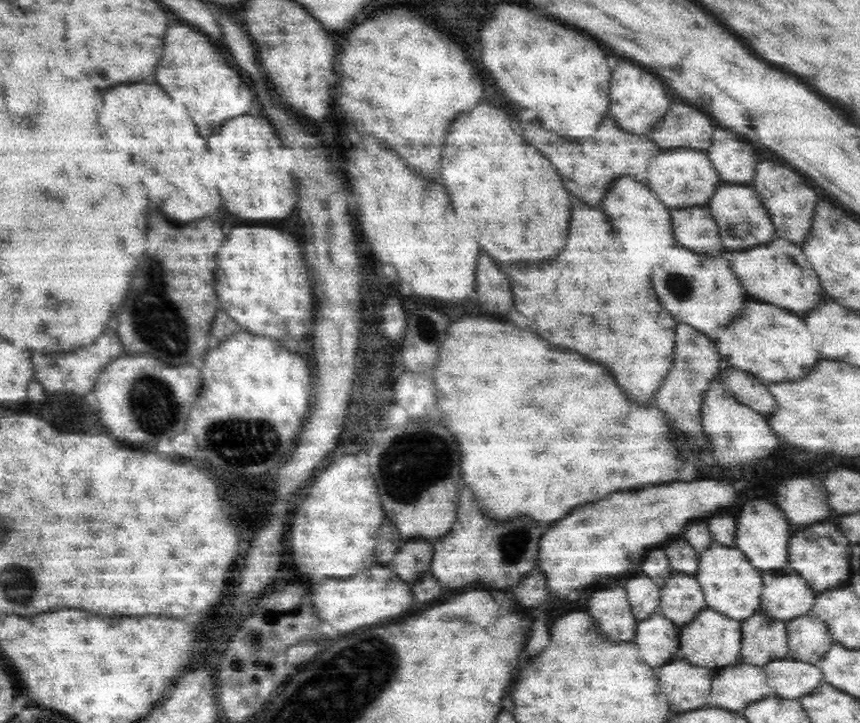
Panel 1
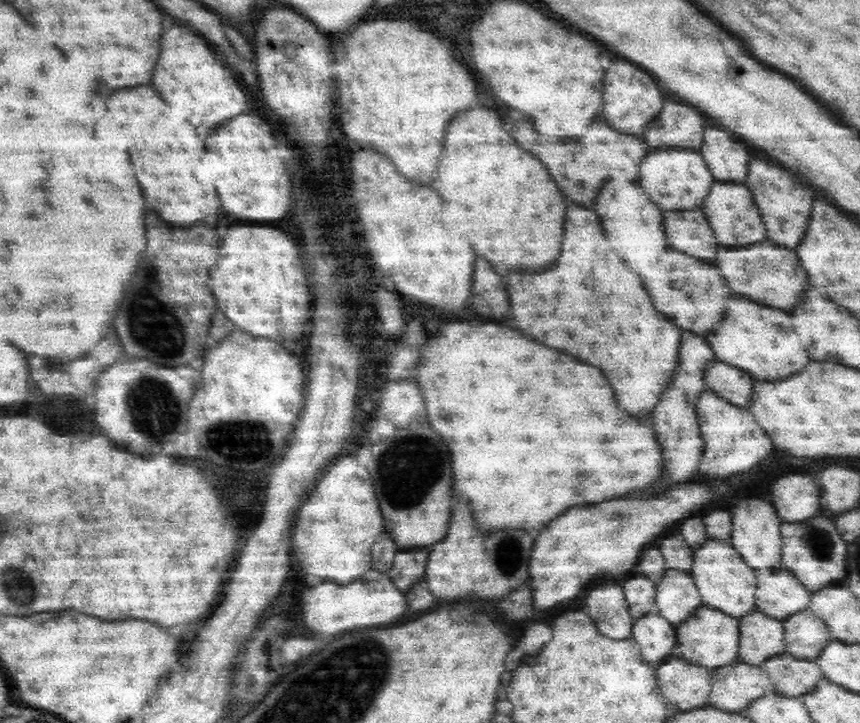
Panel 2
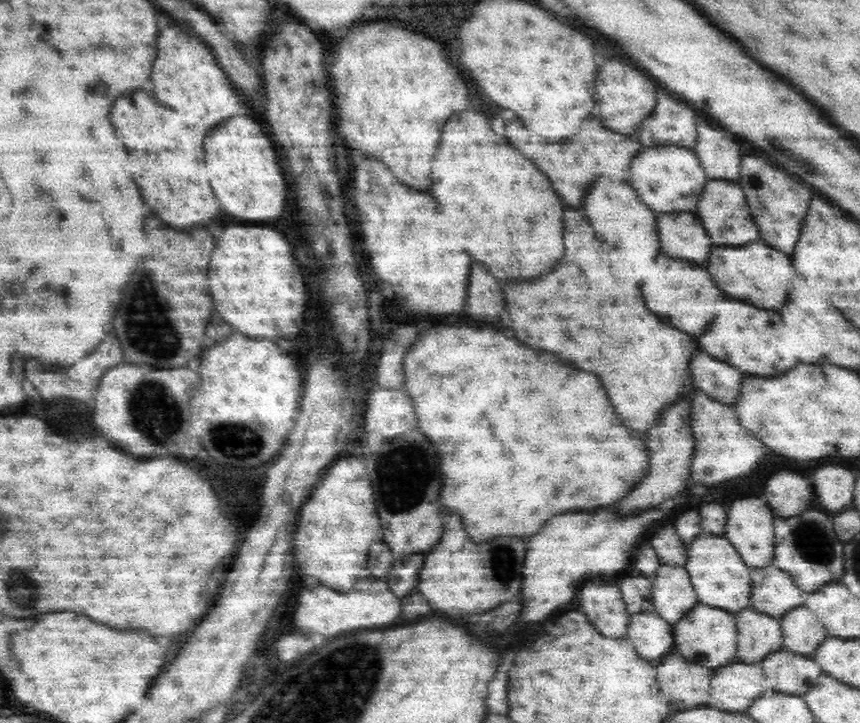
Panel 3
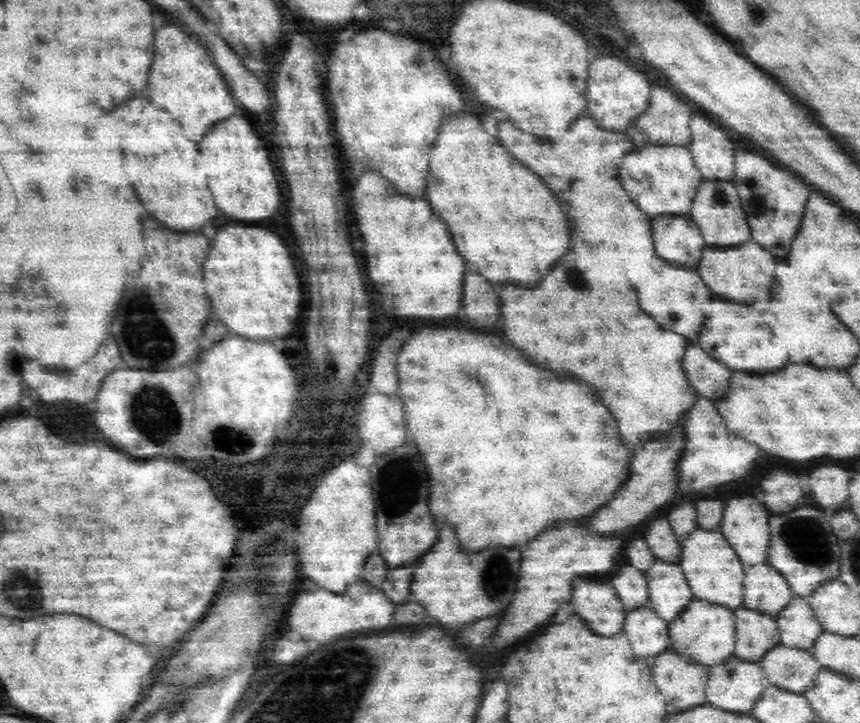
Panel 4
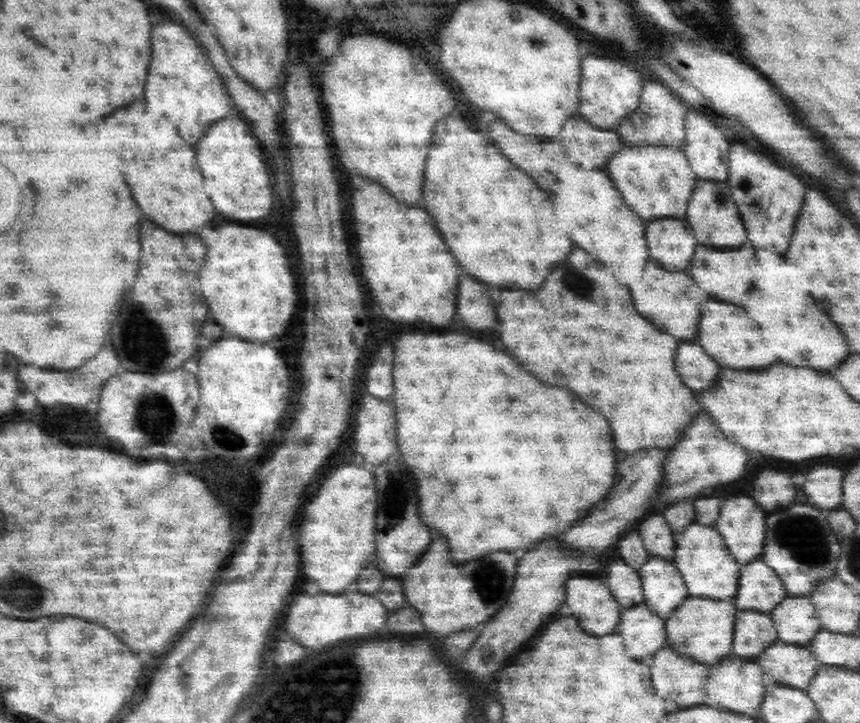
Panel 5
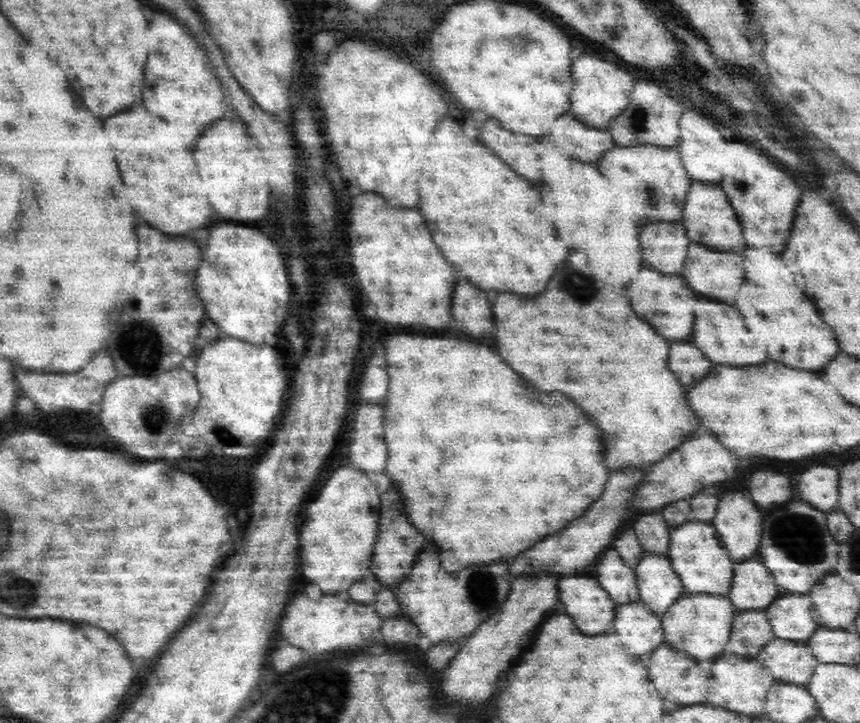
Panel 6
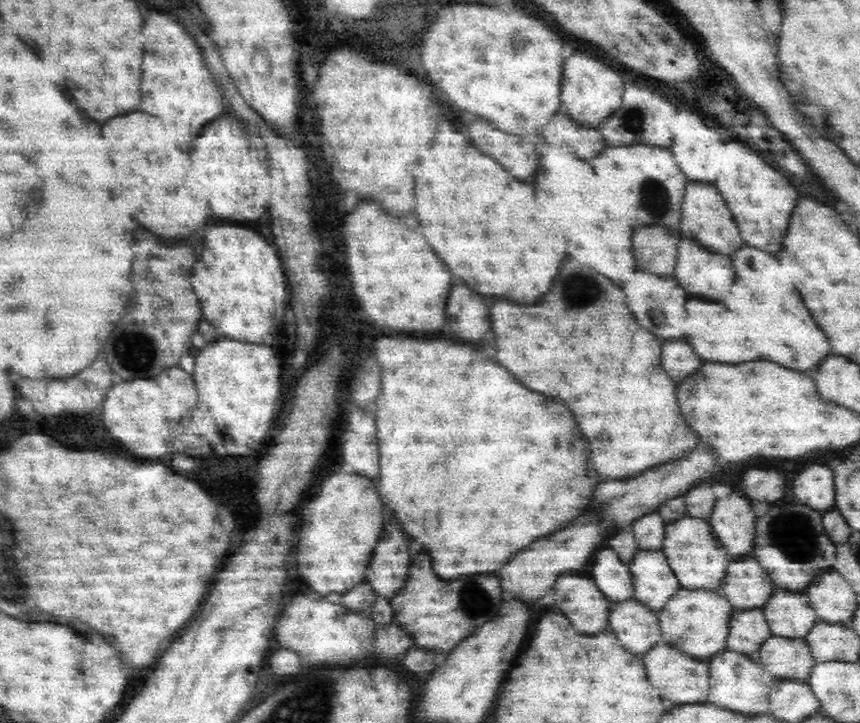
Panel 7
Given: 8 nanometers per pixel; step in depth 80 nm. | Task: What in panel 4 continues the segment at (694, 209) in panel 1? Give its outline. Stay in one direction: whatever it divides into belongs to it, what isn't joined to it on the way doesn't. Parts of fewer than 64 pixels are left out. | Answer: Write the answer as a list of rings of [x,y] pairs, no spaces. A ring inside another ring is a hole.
[[[690,212],[664,213],[652,218],[656,254],[686,267],[696,268],[704,253],[706,239]]]

